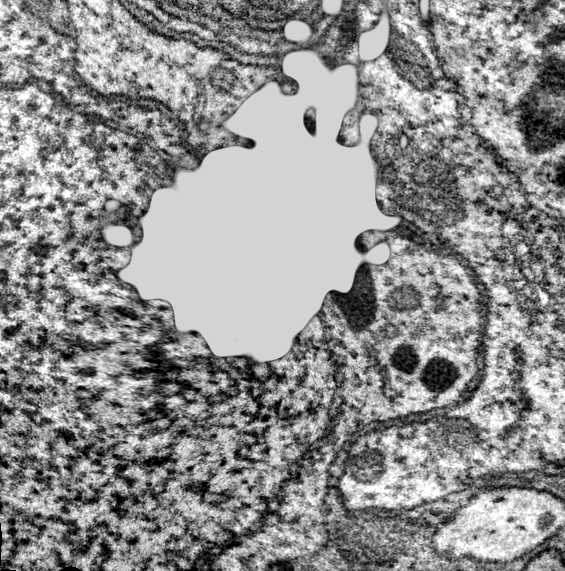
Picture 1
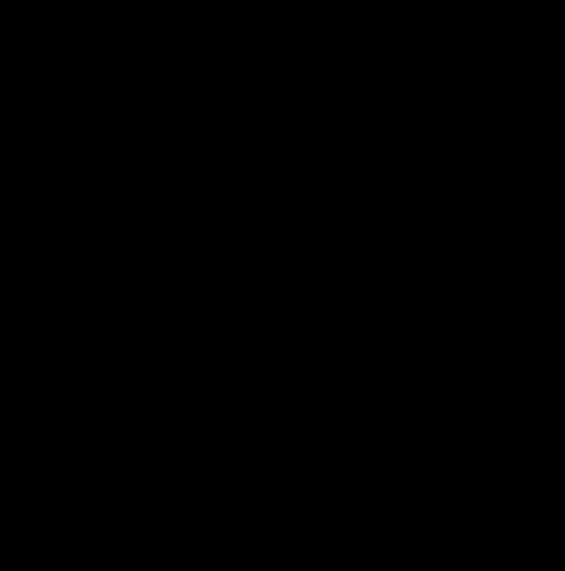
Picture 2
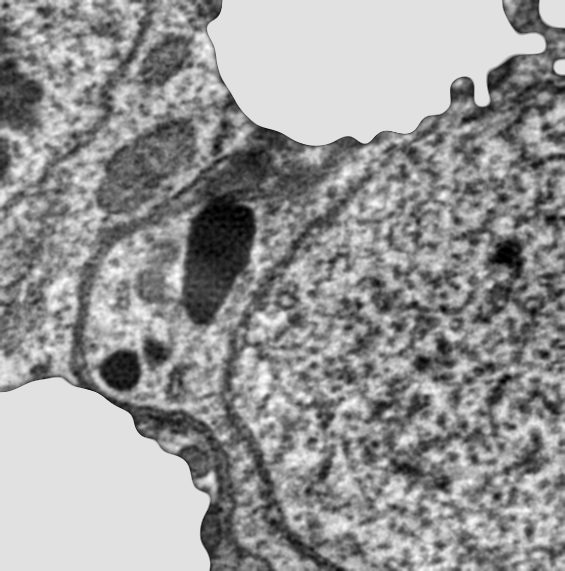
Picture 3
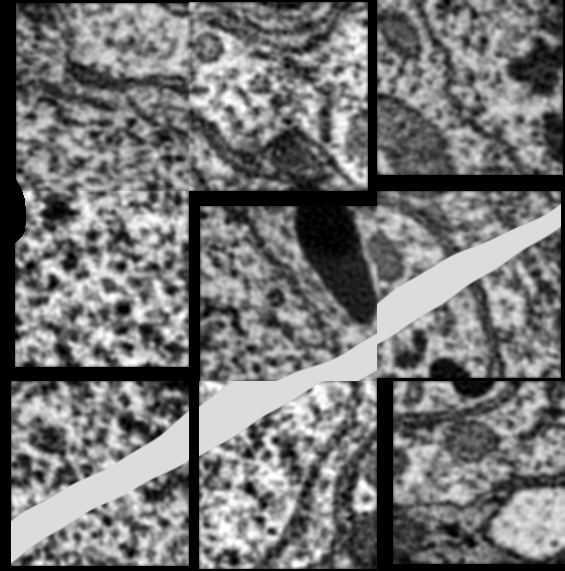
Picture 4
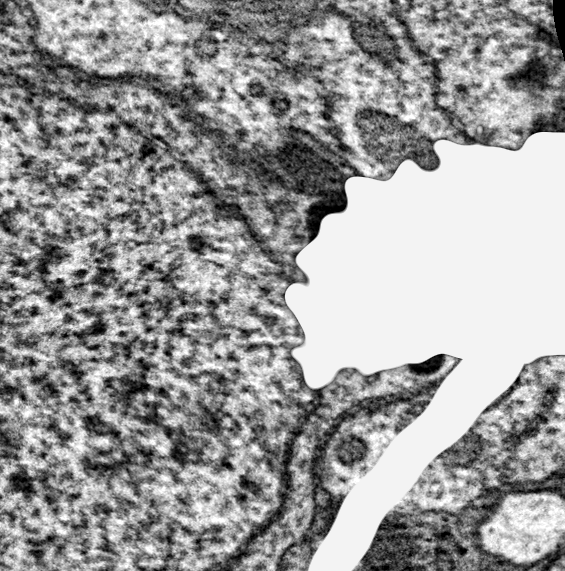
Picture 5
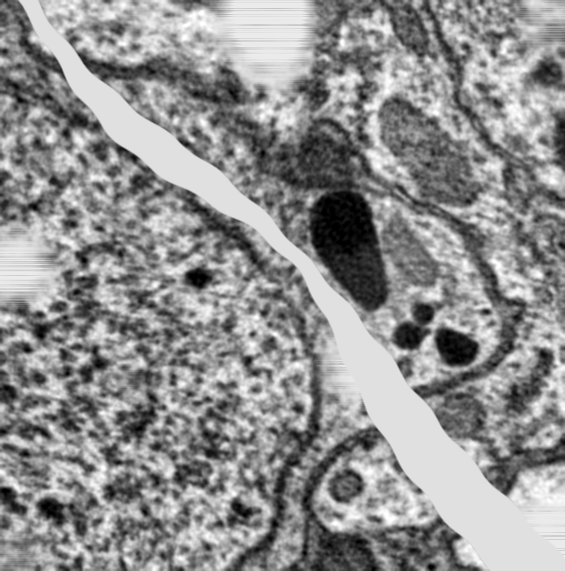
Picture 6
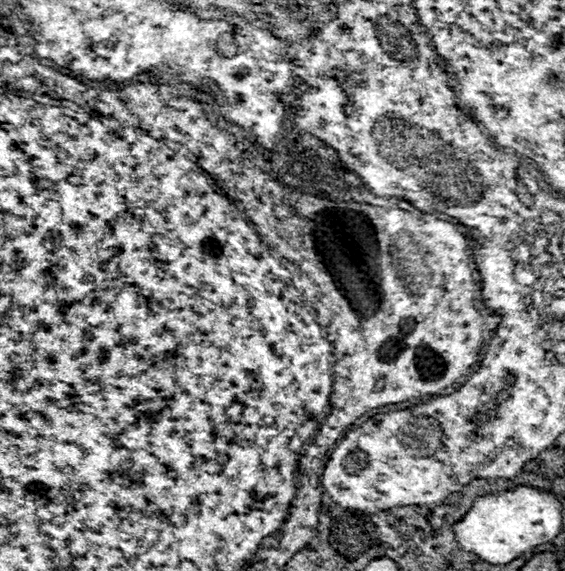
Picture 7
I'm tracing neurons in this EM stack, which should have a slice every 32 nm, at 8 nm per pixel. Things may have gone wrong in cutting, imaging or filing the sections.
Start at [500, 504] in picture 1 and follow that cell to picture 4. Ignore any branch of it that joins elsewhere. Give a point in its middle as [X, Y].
[537, 522]

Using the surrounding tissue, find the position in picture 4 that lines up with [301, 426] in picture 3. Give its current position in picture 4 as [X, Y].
[278, 442]

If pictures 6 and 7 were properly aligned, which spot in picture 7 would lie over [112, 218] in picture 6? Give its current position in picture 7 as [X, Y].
[133, 185]

